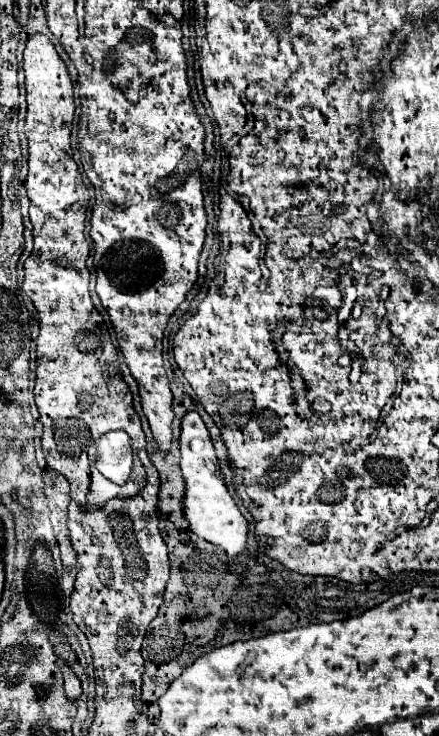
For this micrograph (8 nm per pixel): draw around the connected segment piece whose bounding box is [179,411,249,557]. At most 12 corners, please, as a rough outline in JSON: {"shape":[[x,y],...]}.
{"shape":[[203,419],[181,421],[183,513],[237,557],[249,523],[229,495]]}

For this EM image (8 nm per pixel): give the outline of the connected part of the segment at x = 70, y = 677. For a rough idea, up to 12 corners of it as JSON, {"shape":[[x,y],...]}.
{"shape":[[69,667],[63,671],[69,701],[83,695],[81,681]]}

